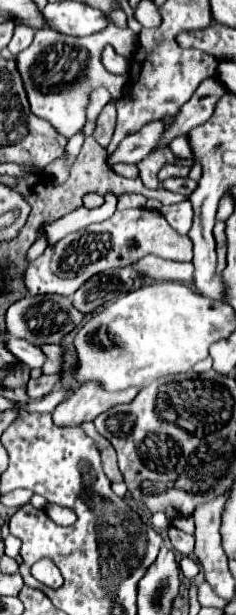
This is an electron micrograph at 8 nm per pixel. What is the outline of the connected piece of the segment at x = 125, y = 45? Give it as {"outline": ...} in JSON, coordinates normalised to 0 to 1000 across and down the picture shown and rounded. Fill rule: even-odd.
{"outline":[[[487,39],[352,62],[267,59],[258,52],[216,52],[216,46],[157,49],[140,72],[72,88],[72,111],[131,169],[131,182],[199,195],[258,221],[301,224],[360,205],[360,172],[377,166],[377,153],[403,143],[445,140],[479,153],[479,159],[513,159],[530,153],[530,143],[547,140],[538,124],[462,120],[428,107],[428,85],[445,72],[470,72],[500,88],[555,96],[585,76],[576,68],[572,52],[555,52],[547,46],[504,46]]]}

